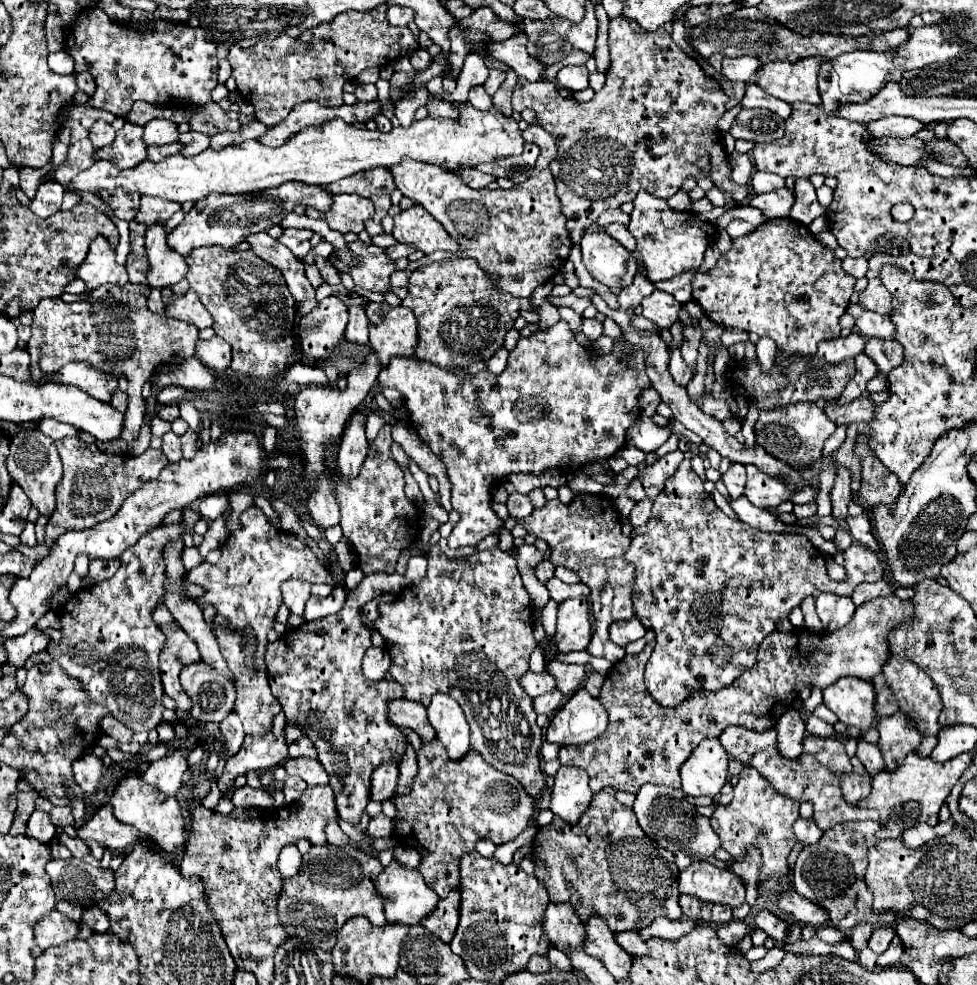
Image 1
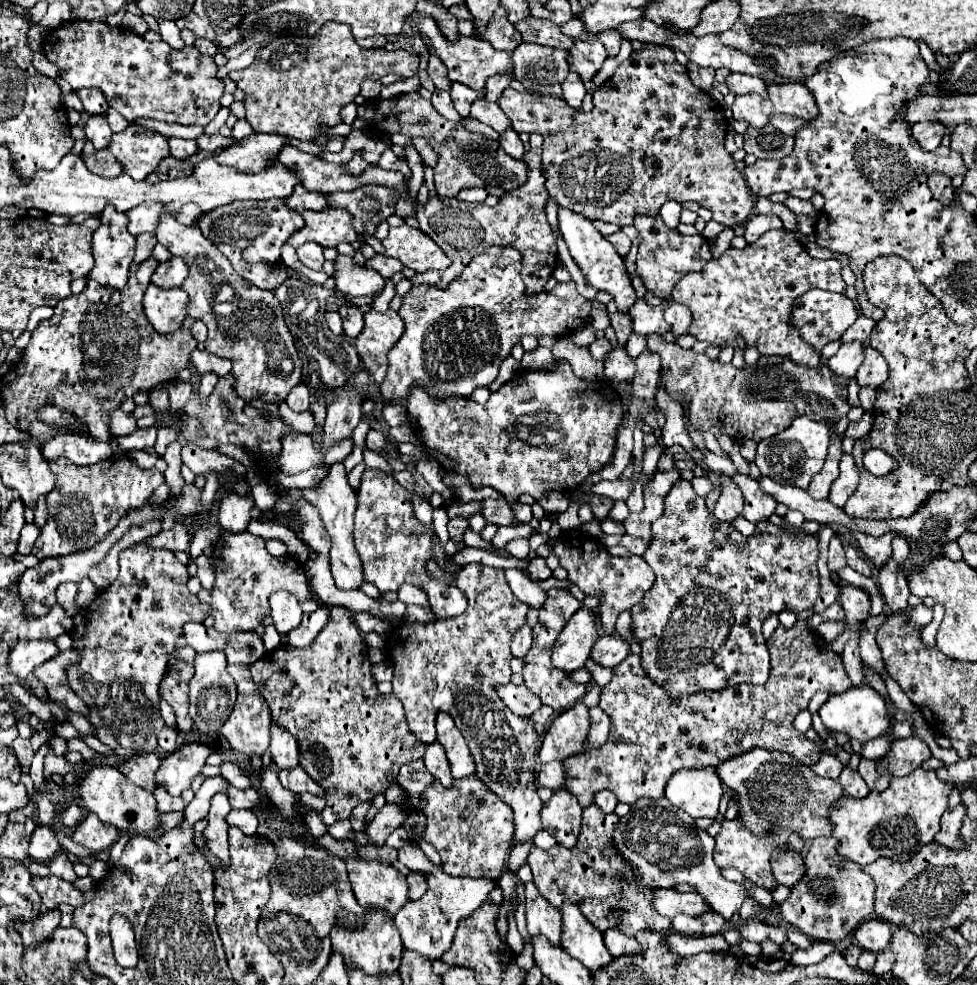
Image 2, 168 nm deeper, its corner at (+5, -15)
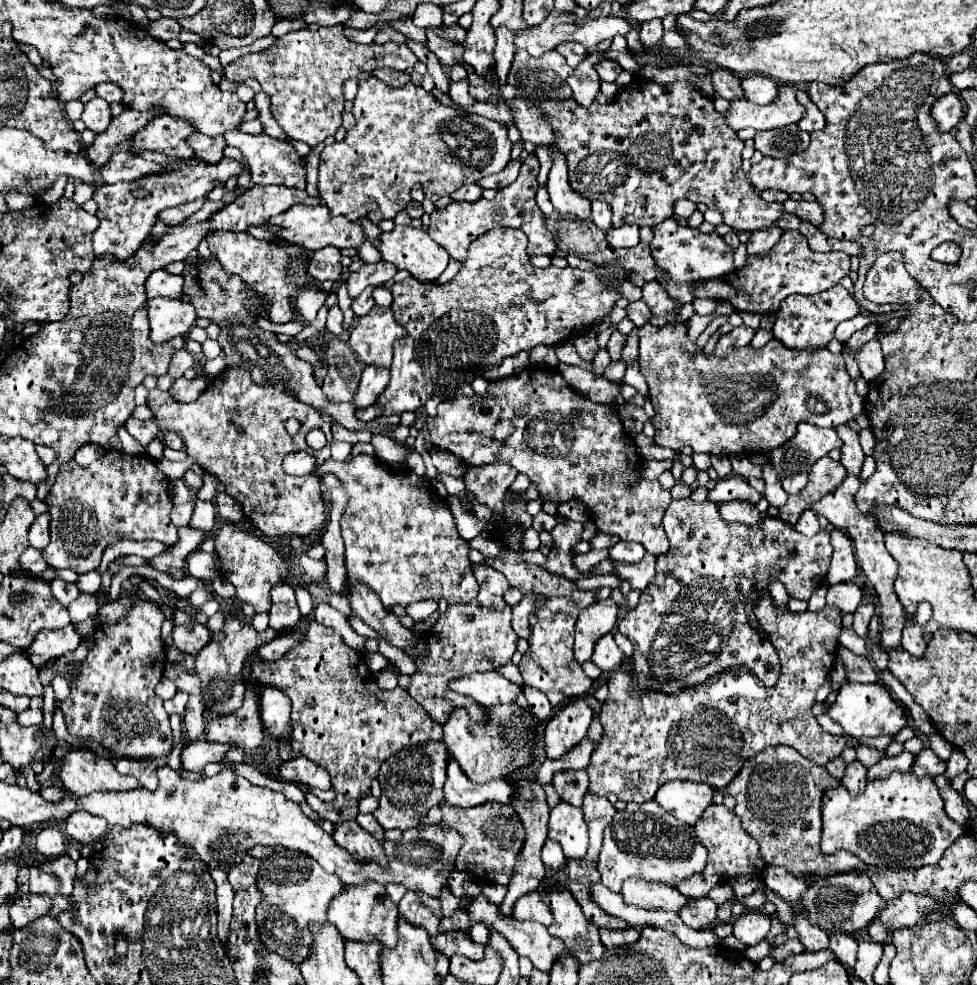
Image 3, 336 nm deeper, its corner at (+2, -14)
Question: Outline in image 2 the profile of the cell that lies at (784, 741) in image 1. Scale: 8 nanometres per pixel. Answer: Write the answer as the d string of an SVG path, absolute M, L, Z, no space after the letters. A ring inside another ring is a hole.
M804 709L798 713L794 719L794 727L801 733L806 733L812 724L812 714L808 709Z

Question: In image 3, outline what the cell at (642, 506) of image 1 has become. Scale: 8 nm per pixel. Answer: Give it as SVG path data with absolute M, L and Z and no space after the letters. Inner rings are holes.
M619 541L609 549L609 557L613 560L623 560L623 562L639 562L639 560L633 560L633 548L637 552L639 543Z

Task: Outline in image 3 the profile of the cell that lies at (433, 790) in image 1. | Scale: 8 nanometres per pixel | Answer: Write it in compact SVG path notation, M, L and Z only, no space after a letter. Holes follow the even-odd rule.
M441 802L445 830L457 830L463 838L463 846L455 858L455 870L473 874L479 882L487 884L509 884L511 870L515 866L515 854L523 846L523 824L515 810L501 802L485 802L475 808L457 808Z

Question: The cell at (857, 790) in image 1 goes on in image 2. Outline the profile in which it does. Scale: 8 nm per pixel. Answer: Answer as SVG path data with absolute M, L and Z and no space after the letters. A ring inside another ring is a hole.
M844 767L842 773L840 773L840 785L844 787L844 795L850 795L850 797L856 797L856 799L862 799L870 793L870 789L866 787L864 779L858 775L858 771L850 769L850 767Z

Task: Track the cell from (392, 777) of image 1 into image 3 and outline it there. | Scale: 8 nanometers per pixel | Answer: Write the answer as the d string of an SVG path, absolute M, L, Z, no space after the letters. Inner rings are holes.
M359 814L357 816L357 824L363 828L363 830L367 830L375 840L379 840L379 842L383 842L385 838L383 838L383 830L381 830L381 826L379 826L379 822L373 818L373 814Z

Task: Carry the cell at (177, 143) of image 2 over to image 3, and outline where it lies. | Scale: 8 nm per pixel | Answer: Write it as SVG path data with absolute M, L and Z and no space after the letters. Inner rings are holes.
M191 134L187 138L187 144L193 148L195 156L201 158L203 162L215 164L215 162L219 162L219 158L223 158L225 142L223 142L221 136L211 138L211 136L203 136L203 134Z

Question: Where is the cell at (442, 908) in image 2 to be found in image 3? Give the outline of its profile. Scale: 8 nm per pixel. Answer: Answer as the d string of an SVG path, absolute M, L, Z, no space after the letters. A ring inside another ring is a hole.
M407 892L401 898L401 902L399 902L399 916L405 918L413 926L425 928L431 938L439 934L439 922L441 920L433 912L429 912L429 908L421 904L419 898L415 898L413 892Z

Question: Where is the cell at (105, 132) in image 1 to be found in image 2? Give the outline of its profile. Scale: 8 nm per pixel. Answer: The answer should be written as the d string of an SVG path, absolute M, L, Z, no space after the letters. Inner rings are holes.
M90 115L86 125L86 137L88 141L94 143L96 149L106 149L110 145L110 139L112 139L112 131L110 131L110 125L106 121L106 115Z

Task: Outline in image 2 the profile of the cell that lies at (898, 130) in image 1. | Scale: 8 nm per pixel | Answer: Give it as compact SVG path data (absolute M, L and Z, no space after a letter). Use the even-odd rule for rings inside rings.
M916 123L912 125L912 135L914 139L926 149L932 151L940 145L942 137L946 133L946 127L942 123Z

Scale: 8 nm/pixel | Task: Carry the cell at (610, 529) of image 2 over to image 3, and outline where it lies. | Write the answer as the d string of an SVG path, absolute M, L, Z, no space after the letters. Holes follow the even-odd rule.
M597 532L593 538L591 538L591 548L611 548L619 538L613 536L613 534L607 534L607 532Z

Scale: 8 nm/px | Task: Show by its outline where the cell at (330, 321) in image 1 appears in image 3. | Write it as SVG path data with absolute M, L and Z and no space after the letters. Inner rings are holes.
M333 306L333 308L329 310L327 330L331 330L331 334L337 334L337 336L343 334L343 312L341 312L339 306Z

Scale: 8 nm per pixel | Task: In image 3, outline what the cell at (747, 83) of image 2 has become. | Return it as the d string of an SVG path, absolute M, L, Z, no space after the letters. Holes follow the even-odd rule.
M761 74L741 78L741 88L745 92L745 98L757 104L773 102L777 94L777 82L771 82L771 78L763 78Z

